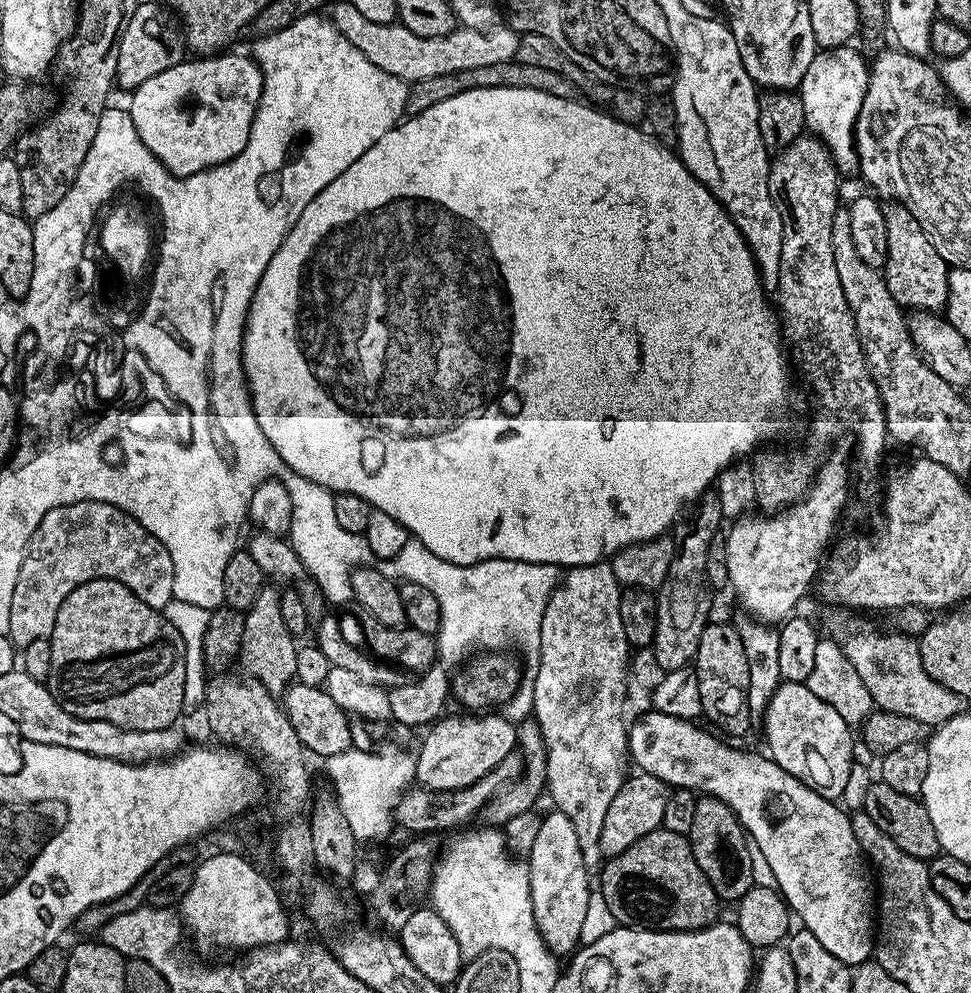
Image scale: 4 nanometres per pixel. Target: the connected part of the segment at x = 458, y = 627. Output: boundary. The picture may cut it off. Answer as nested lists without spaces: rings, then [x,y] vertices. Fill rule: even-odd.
[[[409,538],[394,558],[383,561],[382,568],[390,579],[426,586],[438,598],[442,622],[435,637],[436,650],[439,659],[449,666],[463,665],[464,655],[475,648],[489,648],[492,654],[503,653],[506,650],[503,648],[517,648],[535,657],[540,650],[542,614],[546,614],[552,591],[562,579],[561,569],[555,564],[517,560],[451,564],[438,558],[438,554],[430,554],[415,538]]]

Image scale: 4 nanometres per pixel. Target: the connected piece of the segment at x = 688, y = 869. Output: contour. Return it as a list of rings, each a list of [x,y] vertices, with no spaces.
[[[662,826],[656,828],[638,838],[632,846],[616,857],[605,859],[599,872],[598,891],[605,896],[606,904],[617,925],[625,928],[653,928],[656,932],[693,932],[717,923],[719,916],[716,915],[720,912],[722,901],[716,895],[714,886],[710,886],[706,874],[702,874],[702,866],[698,866],[687,836],[674,834]]]

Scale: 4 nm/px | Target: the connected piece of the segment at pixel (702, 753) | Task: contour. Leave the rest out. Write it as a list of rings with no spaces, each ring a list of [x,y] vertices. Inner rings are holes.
[[[655,710],[645,713],[627,729],[631,763],[633,760],[641,773],[653,775],[673,789],[687,788],[726,802],[726,806],[730,806],[739,818],[759,859],[761,856],[765,866],[772,871],[775,887],[788,903],[795,919],[804,923],[801,924],[803,931],[814,934],[814,938],[818,938],[818,942],[822,942],[838,962],[849,966],[869,963],[874,952],[874,909],[878,896],[866,857],[860,851],[860,843],[854,834],[852,816],[837,801],[820,797],[767,755],[727,748],[719,740],[719,735],[711,736],[696,726],[693,721],[679,720]]]

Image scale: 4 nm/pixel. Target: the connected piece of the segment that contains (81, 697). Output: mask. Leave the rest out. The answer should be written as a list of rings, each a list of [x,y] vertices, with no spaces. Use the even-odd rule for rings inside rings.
[[[91,580],[66,594],[66,602],[58,606],[58,618],[54,618],[54,630],[51,634],[50,646],[50,678],[46,681],[46,687],[54,699],[61,704],[72,716],[80,720],[97,720],[98,722],[110,722],[119,728],[126,730],[162,730],[173,727],[176,719],[184,712],[182,694],[186,694],[186,646],[182,634],[171,625],[159,608],[146,606],[138,594],[134,594],[122,582],[117,580]]]

